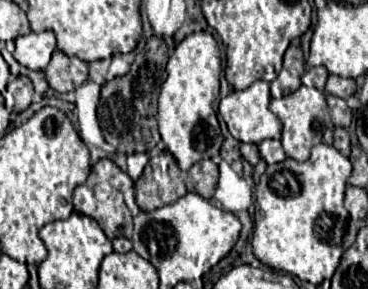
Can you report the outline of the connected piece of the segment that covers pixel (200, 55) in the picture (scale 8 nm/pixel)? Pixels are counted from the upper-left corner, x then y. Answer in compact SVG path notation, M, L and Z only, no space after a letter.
M193 32L185 36L169 54L167 80L159 94L157 122L167 150L175 156L181 170L189 170L195 162L219 154L223 136L213 102L219 98L222 73L221 50L209 32Z

